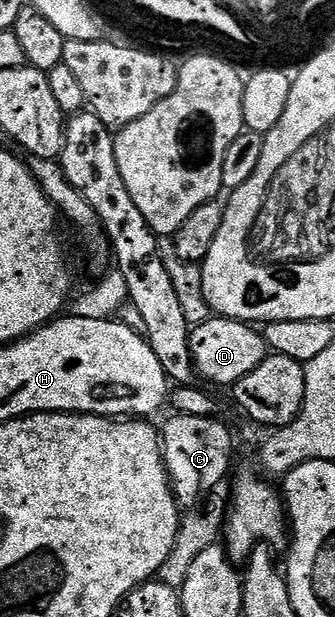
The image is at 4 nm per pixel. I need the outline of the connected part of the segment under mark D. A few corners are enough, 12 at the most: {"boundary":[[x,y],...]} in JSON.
{"boundary":[[214,315],[189,333],[196,371],[234,386],[267,357],[252,323]]}

